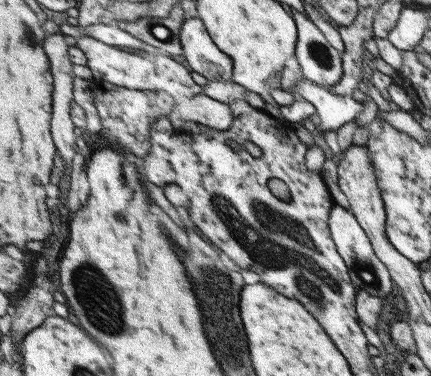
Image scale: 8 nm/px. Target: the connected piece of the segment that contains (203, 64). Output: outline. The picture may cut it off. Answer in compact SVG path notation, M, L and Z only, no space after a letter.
M192 18L184 24L182 36L185 56L193 70L208 80L232 81L235 60L219 47L202 18Z

